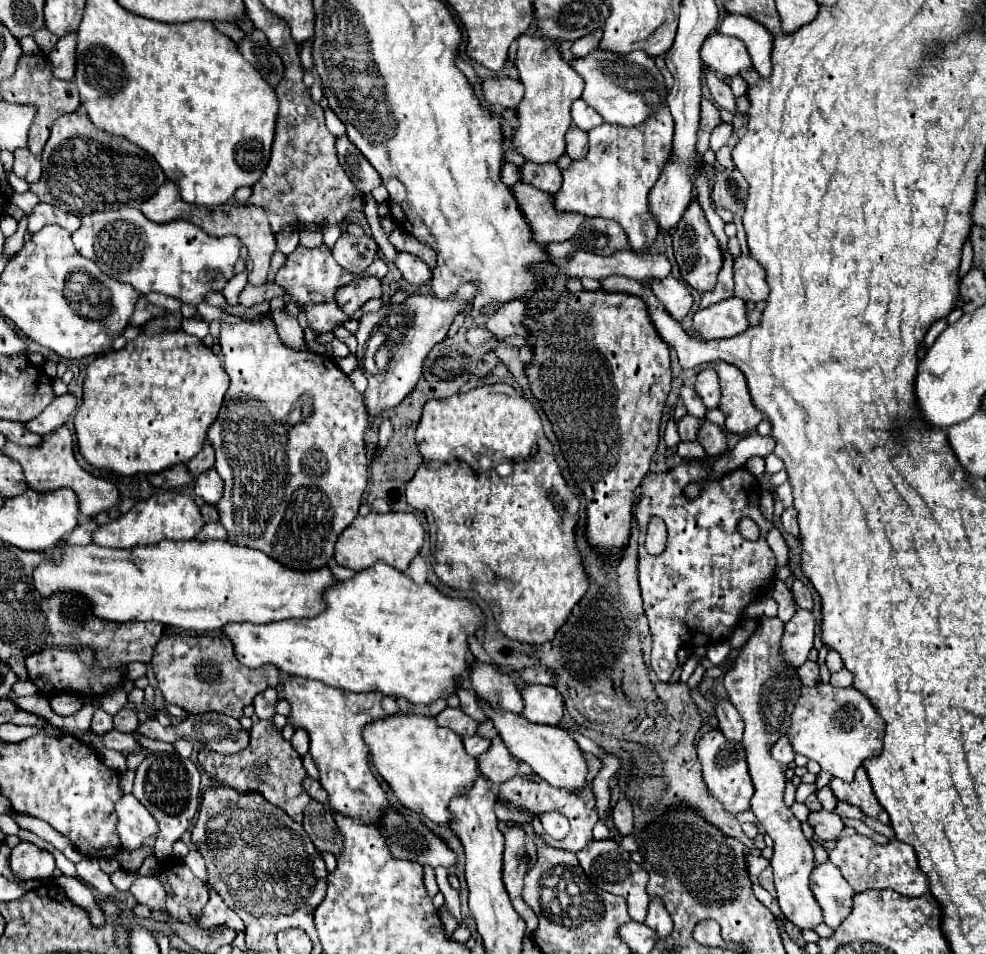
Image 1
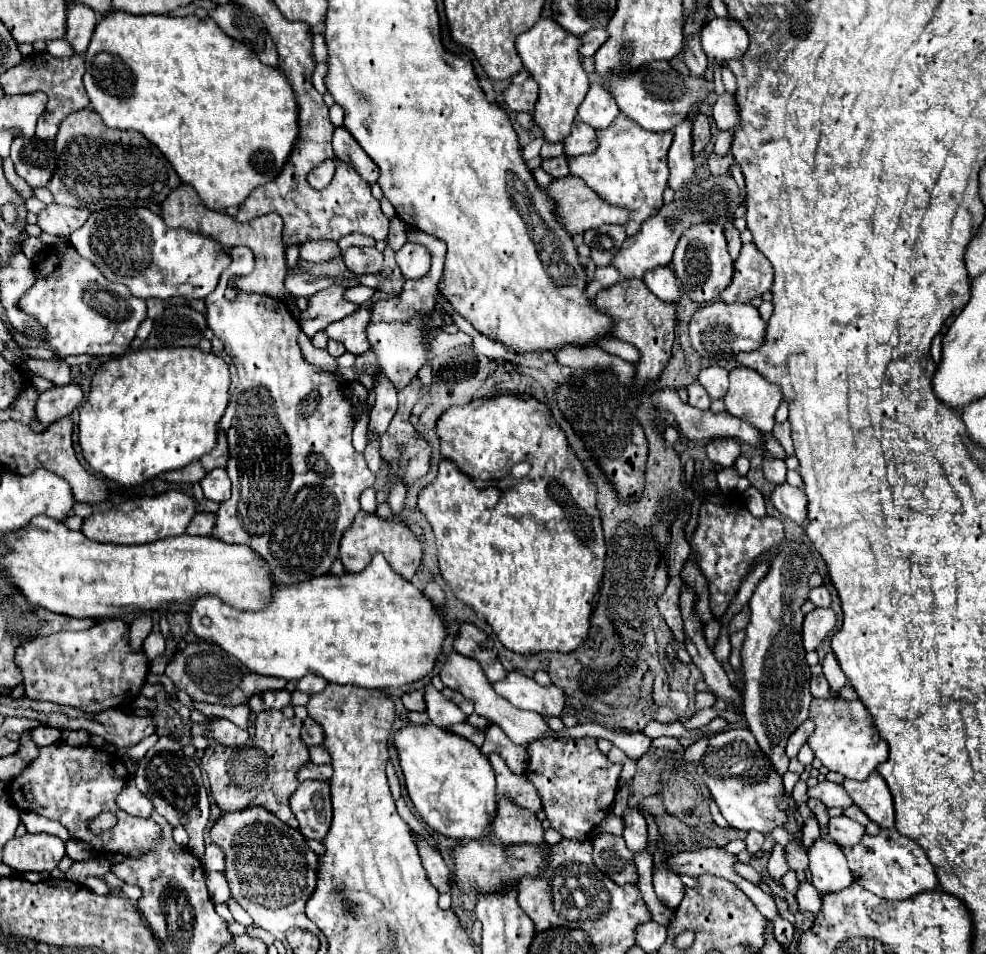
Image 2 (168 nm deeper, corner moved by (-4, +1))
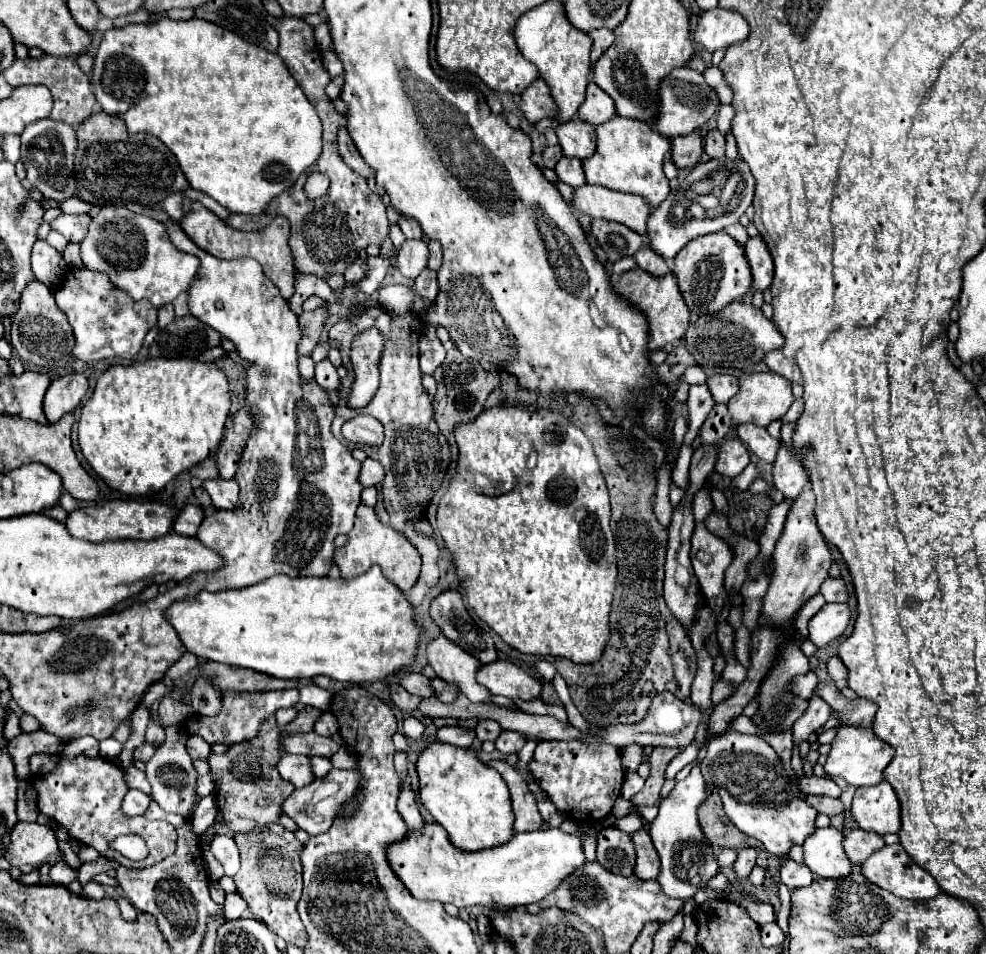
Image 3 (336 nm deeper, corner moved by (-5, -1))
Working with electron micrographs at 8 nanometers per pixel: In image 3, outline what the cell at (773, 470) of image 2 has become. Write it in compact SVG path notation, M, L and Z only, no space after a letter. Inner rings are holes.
M744 423L744 425L738 425L736 427L738 431L738 437L742 443L748 445L748 449L758 457L758 459L764 459L768 463L772 463L776 459L776 453L778 453L778 445L780 441L770 437L770 433L764 429L764 427L756 427L752 423Z

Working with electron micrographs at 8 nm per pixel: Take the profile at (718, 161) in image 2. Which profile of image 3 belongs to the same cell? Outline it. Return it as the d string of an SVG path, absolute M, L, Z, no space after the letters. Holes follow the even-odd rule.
M716 127L706 133L706 137L704 137L704 151L712 159L718 159L718 157L724 155L724 135Z

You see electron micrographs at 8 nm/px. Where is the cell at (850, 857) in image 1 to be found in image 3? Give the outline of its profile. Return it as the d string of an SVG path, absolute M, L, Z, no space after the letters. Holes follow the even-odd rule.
M898 843L898 845L884 845L880 851L876 851L874 855L870 855L866 859L866 863L860 865L860 871L862 875L872 881L874 885L894 893L896 897L902 897L902 899L932 899L940 893L940 887L938 883L934 881L934 877L930 873L926 873L926 869L918 867L906 853L904 853L904 847Z

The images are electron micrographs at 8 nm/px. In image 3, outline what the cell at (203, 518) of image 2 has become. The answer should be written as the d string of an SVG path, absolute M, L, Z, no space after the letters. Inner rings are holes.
M186 505L178 513L178 517L174 521L174 531L180 533L180 535L194 537L198 527L200 527L200 523L202 523L202 517L204 517L204 513L202 513L202 509L198 505Z

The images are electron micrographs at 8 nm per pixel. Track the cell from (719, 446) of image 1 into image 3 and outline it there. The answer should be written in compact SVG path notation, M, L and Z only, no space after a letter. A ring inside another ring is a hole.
M730 439L720 445L718 461L716 461L714 469L720 475L736 477L746 469L748 463L750 463L750 455L748 455L746 445L742 445L742 441L738 441L738 439Z

